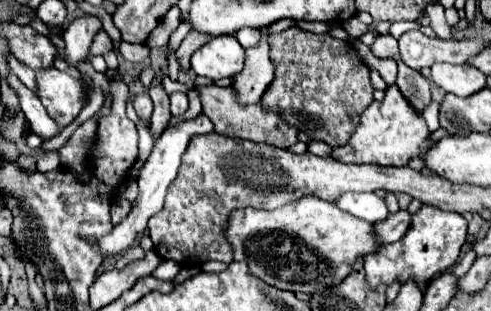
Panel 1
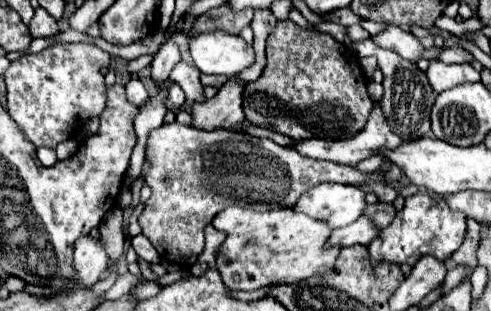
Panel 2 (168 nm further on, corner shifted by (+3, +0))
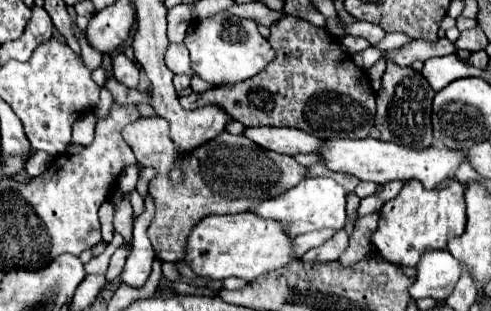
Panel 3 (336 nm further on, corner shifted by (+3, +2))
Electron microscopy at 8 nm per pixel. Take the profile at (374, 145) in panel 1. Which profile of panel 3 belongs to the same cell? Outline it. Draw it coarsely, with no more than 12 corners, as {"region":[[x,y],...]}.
{"region":[[249,127],[257,145],[285,153],[317,153],[325,141],[299,129]]}

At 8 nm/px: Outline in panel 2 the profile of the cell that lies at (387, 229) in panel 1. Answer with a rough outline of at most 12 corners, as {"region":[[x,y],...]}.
{"region":[[367,217],[335,229],[329,237],[333,245],[369,245],[379,229]]}

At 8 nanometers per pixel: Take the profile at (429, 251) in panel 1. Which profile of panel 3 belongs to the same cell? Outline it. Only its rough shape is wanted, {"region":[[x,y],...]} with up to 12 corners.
{"region":[[407,181],[373,233],[383,259],[415,267],[465,231],[459,181]]}

